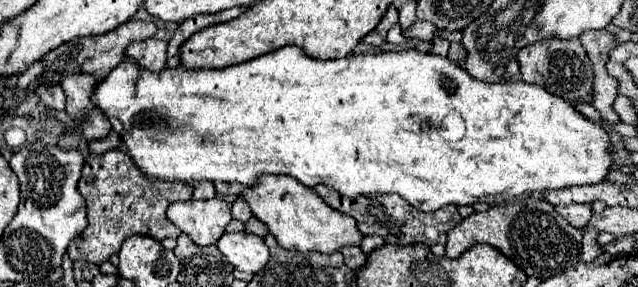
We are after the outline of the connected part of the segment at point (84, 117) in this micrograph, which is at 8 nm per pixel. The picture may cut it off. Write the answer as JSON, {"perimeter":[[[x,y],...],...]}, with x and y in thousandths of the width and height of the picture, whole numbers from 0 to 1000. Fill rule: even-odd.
{"perimeter":[[[108,258],[96,286],[105,328],[105,397],[111,418],[127,425],[127,460],[136,488],[158,488],[174,460],[174,432],[161,383],[139,355],[149,293],[152,279],[143,258]]]}

